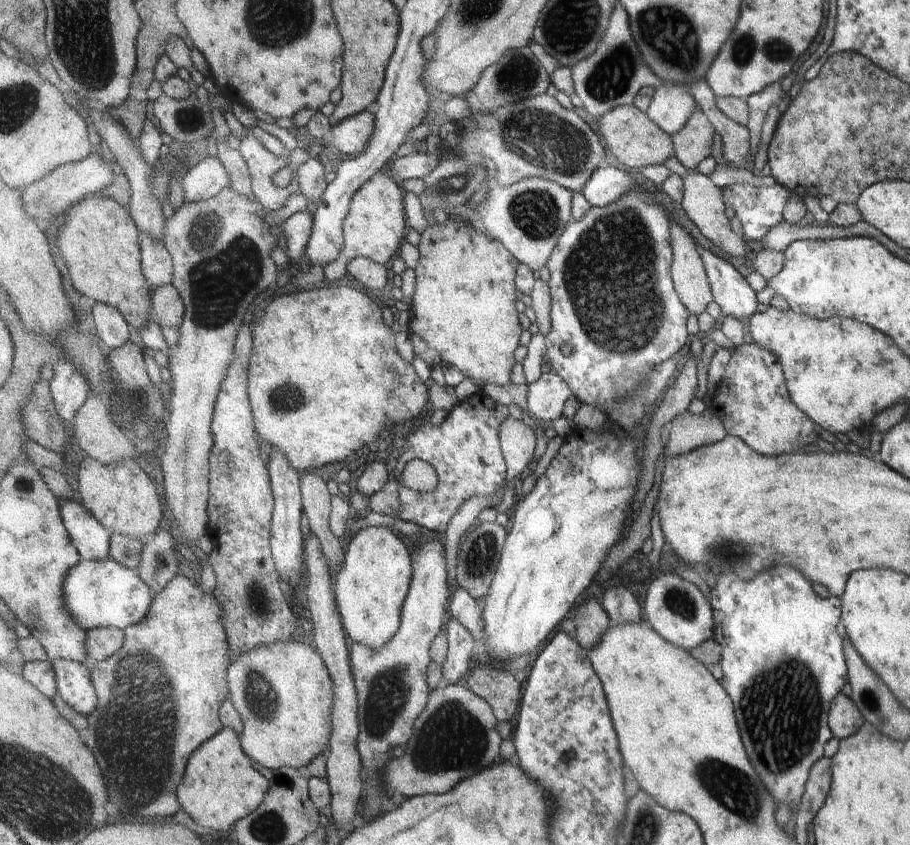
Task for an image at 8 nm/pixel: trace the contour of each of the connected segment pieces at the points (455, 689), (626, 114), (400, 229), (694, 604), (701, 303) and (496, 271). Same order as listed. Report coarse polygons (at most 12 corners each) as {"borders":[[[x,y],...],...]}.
{"borders":[[[432,689],[405,754],[383,768],[407,799],[500,759],[489,702]],[[634,104],[600,116],[612,155],[631,168],[676,156],[672,135]],[[377,173],[353,196],[330,286],[357,257],[387,264],[405,236],[403,190]],[[676,573],[650,581],[644,614],[687,651],[712,638],[713,610]],[[674,221],[672,276],[697,316],[712,300],[697,243]],[[428,225],[408,338],[433,368],[507,386],[519,260]]]}

